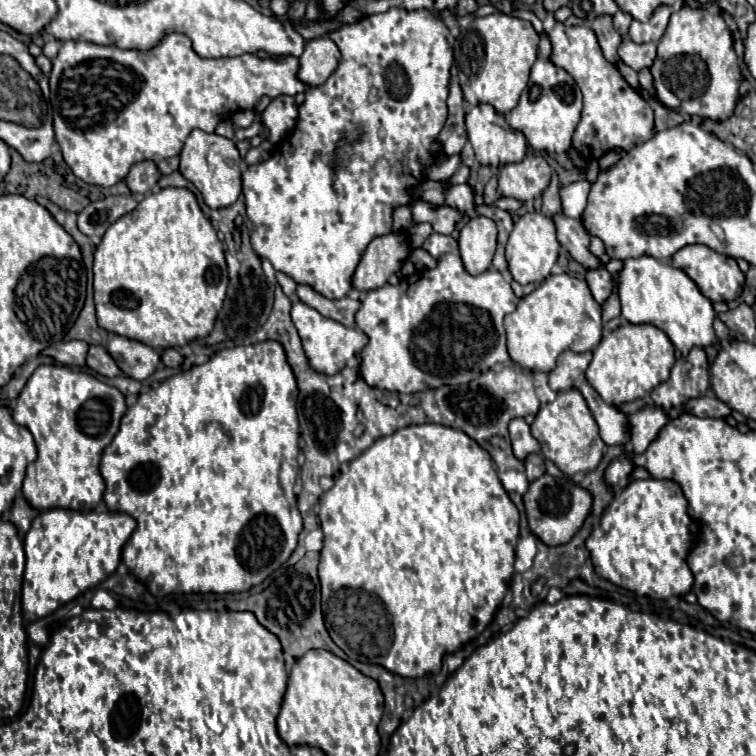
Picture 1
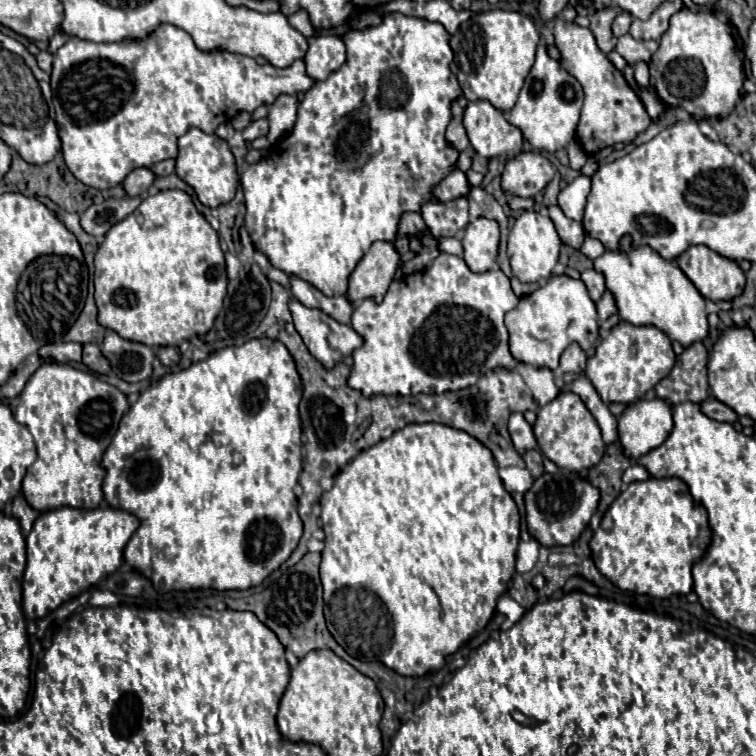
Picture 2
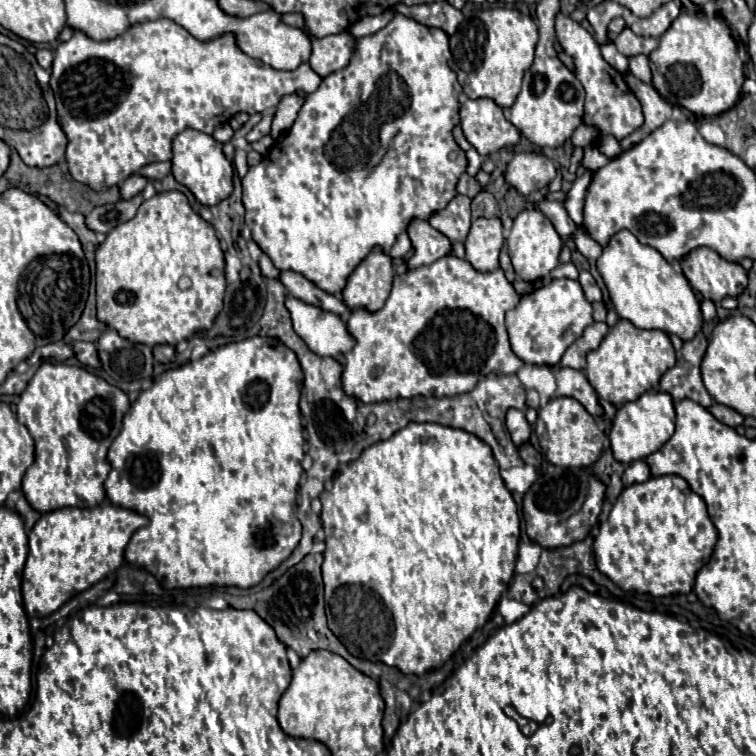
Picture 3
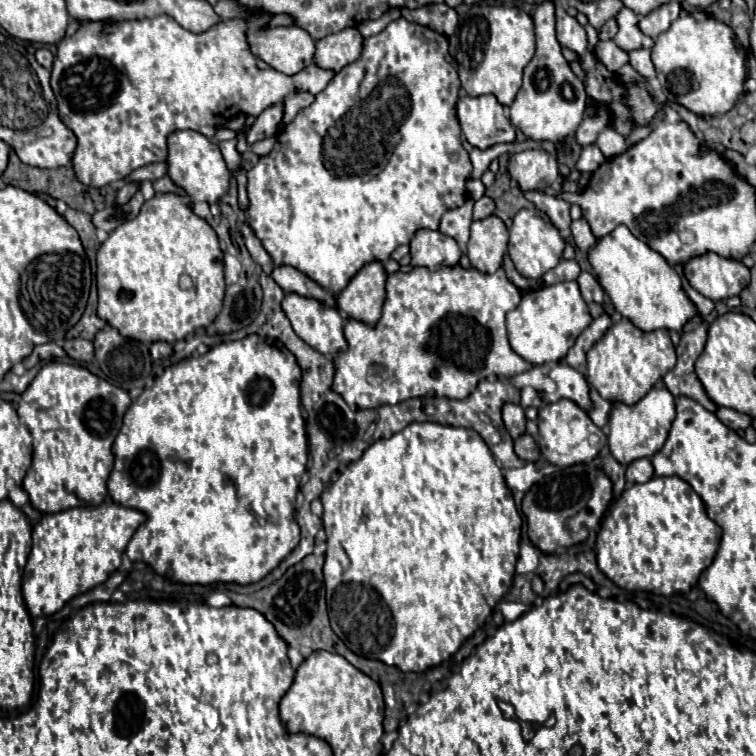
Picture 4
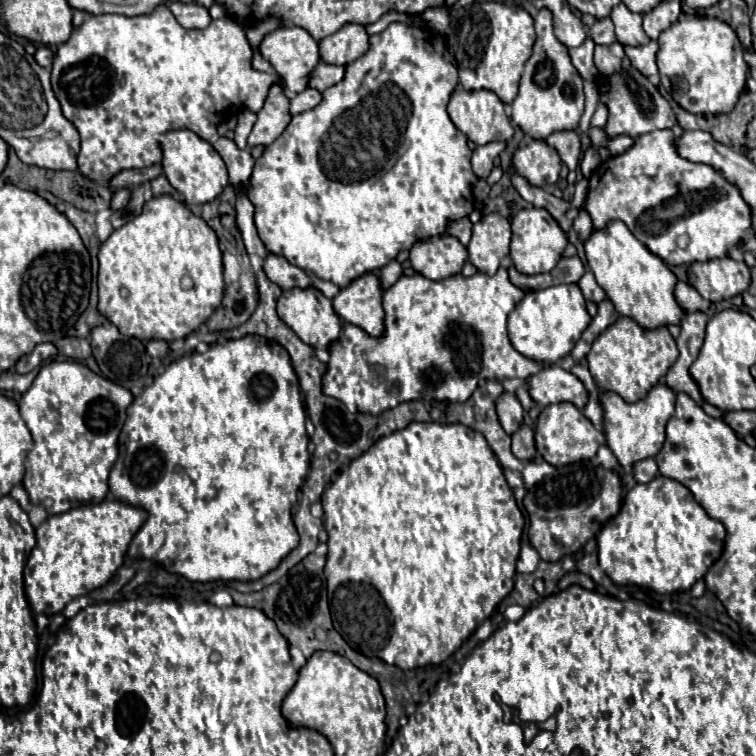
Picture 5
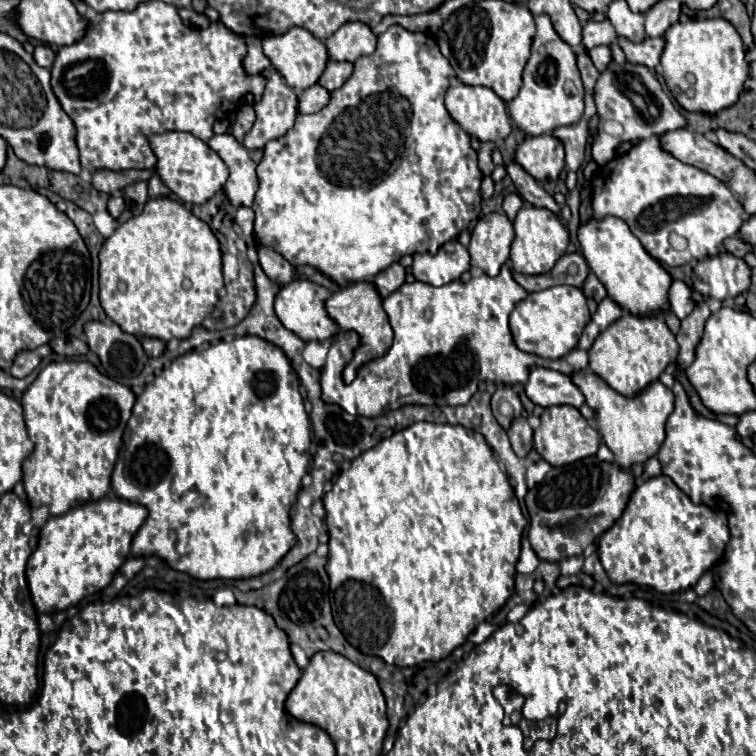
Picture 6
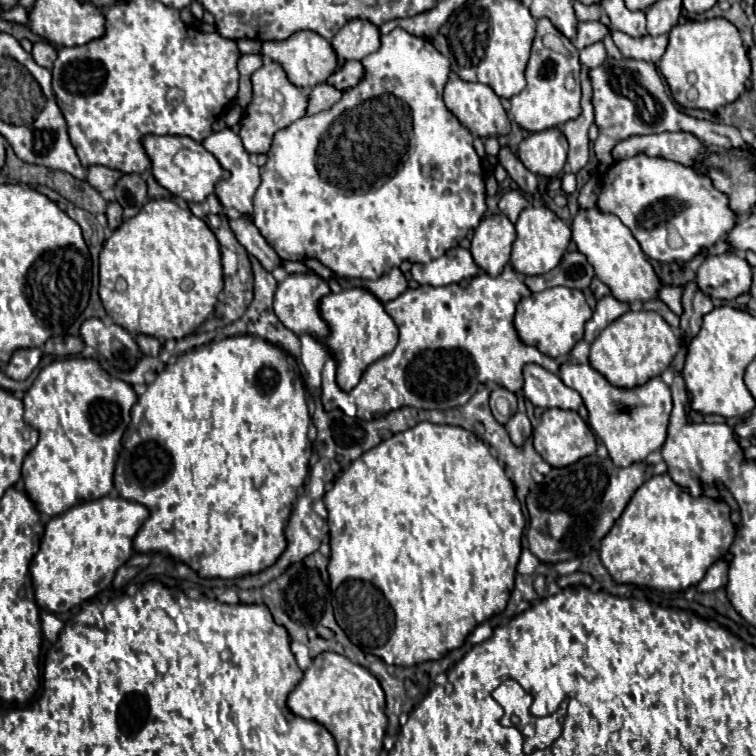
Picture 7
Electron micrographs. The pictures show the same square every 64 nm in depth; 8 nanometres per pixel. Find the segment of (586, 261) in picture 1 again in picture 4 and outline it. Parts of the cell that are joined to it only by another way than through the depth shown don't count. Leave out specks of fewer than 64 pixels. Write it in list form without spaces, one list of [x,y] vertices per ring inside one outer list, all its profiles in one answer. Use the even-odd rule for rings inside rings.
[[[524,192],[524,196],[530,200],[530,202],[534,202],[534,206],[538,208],[538,210],[542,210],[542,212],[546,212],[548,214],[548,218],[552,220],[552,224],[558,228],[558,230],[566,230],[568,226],[570,226],[570,222],[572,222],[572,218],[570,218],[570,206],[568,202],[564,202],[564,200],[558,200],[558,198],[554,198],[554,196],[548,196],[548,194],[544,194],[544,192]]]

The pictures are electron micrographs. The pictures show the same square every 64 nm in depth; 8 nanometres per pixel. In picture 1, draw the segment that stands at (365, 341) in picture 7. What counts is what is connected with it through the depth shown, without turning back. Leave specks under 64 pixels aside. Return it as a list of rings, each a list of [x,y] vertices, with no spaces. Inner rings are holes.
[[[390,232],[374,238],[362,254],[362,260],[354,272],[354,288],[372,290],[388,282],[388,278],[400,270],[410,252],[408,236],[404,232]]]

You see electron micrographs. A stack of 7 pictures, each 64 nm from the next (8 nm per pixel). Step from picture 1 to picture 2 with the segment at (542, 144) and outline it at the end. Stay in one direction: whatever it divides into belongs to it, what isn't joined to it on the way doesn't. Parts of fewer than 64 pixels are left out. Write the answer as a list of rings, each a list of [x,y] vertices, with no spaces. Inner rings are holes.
[[[540,44],[536,52],[536,62],[524,82],[516,106],[508,114],[508,122],[522,130],[524,138],[532,144],[532,148],[558,152],[574,140],[576,126],[580,120],[582,100],[584,100],[584,92],[580,88],[580,82],[574,76],[570,76],[560,66],[558,60],[550,58],[546,54],[546,46]]]

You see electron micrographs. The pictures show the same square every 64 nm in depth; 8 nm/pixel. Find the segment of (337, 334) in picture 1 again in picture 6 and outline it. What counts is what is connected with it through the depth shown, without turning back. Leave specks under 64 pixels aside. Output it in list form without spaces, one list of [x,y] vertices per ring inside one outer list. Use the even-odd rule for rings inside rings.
[[[294,280],[286,286],[280,288],[278,296],[276,296],[276,316],[280,318],[280,322],[292,330],[294,334],[298,334],[304,342],[320,342],[320,340],[328,340],[338,332],[336,322],[332,322],[332,318],[326,312],[326,300],[330,298],[330,292],[310,280]]]

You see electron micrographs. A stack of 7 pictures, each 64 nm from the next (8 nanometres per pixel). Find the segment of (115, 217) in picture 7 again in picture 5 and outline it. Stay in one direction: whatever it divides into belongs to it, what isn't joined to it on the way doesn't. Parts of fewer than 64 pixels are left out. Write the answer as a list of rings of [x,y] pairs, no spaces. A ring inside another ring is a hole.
[[[128,188],[116,190],[114,192],[114,198],[112,198],[112,208],[114,210],[120,210],[120,208],[124,208],[128,204],[128,200],[130,200],[130,190]]]

